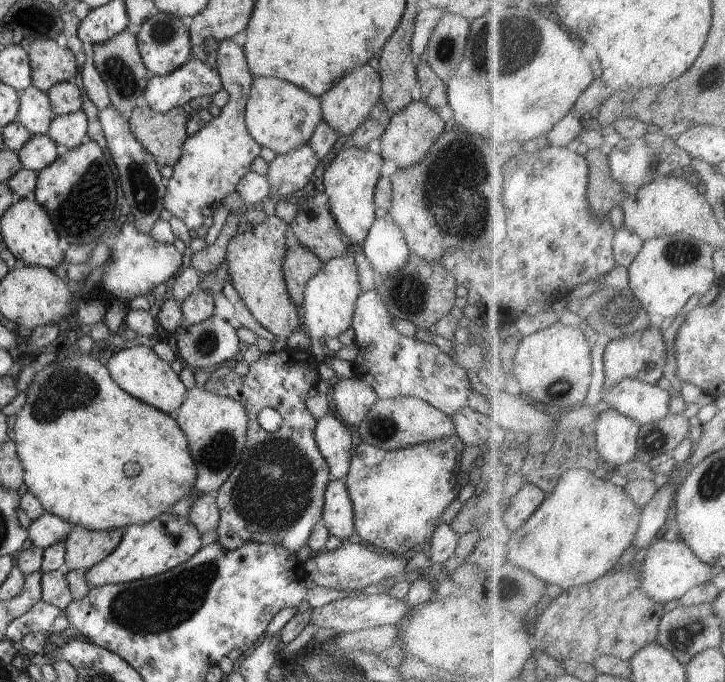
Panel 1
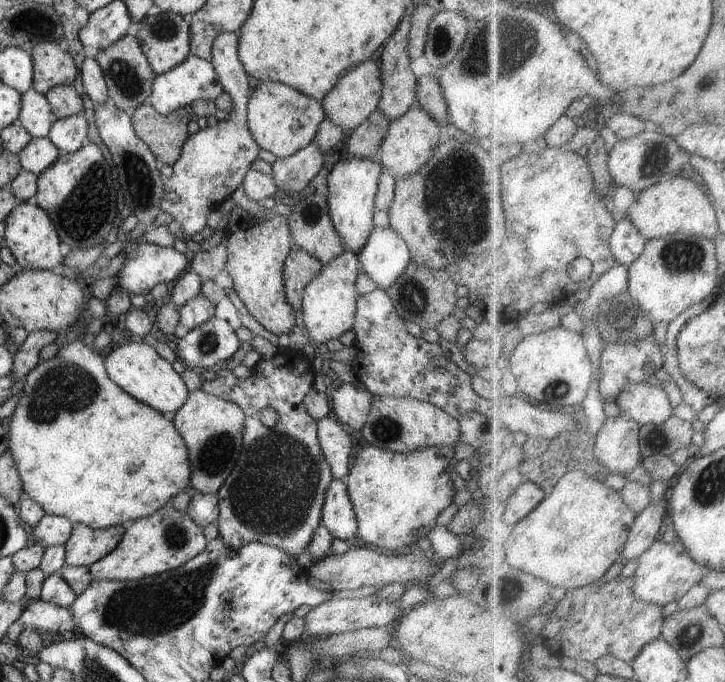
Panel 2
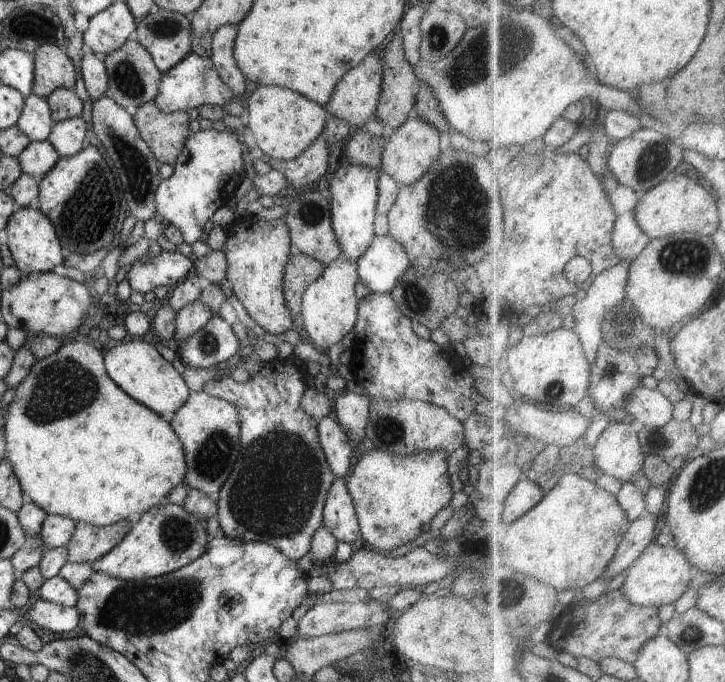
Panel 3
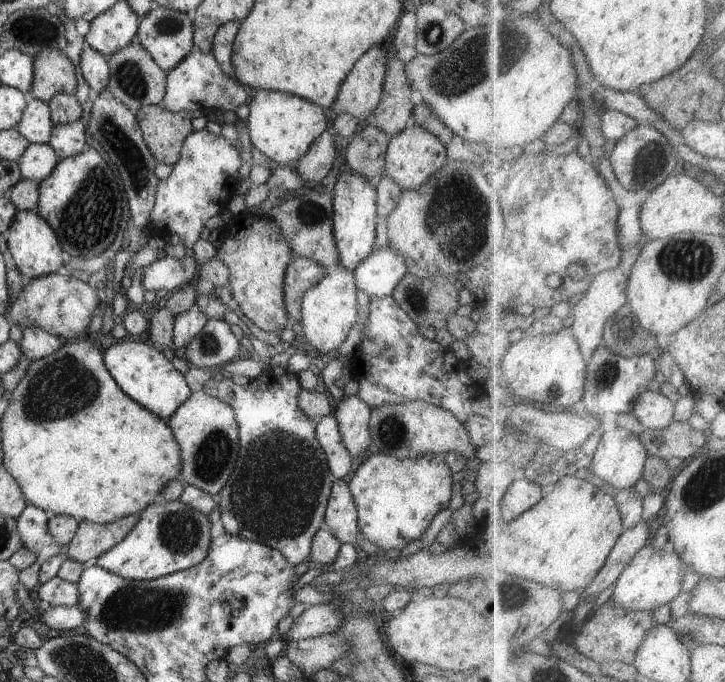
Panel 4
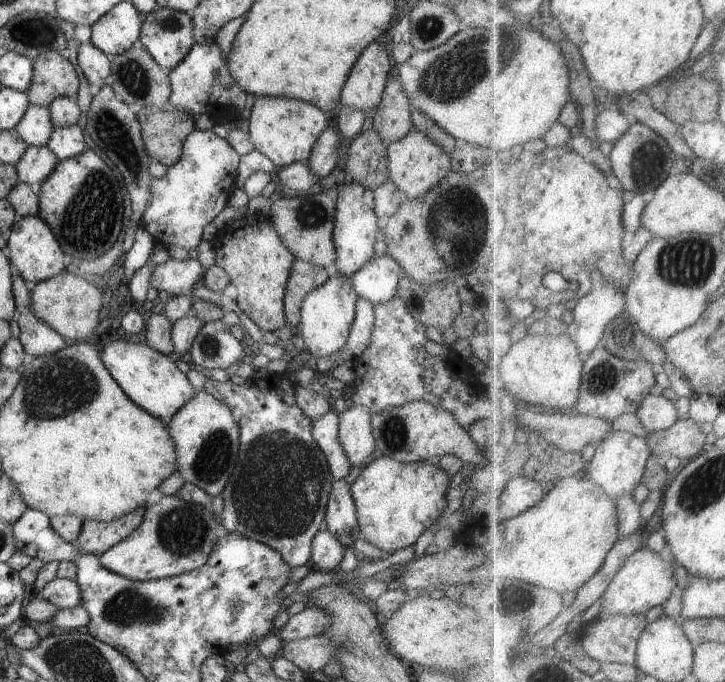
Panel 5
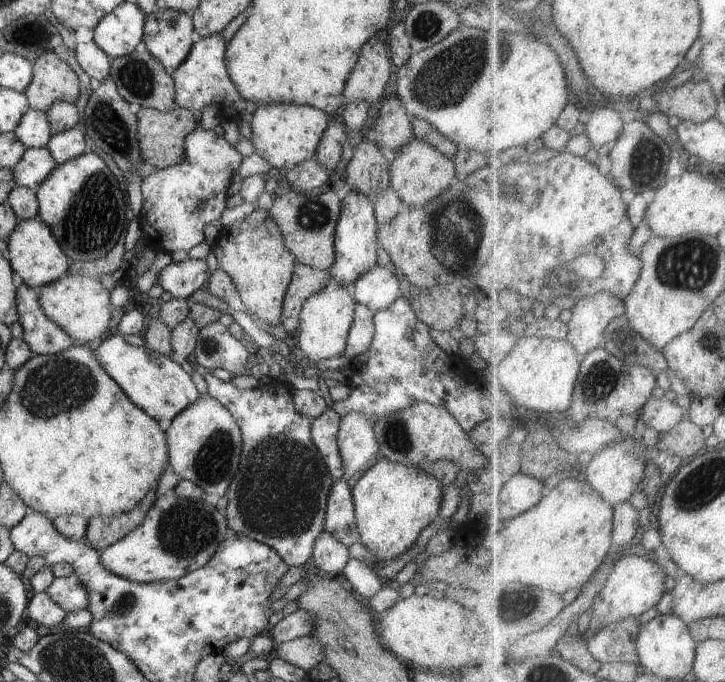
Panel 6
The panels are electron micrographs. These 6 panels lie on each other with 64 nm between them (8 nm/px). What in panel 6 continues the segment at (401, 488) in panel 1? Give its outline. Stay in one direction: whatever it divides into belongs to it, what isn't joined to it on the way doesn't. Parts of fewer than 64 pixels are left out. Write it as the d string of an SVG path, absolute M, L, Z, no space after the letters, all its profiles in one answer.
M378 457L351 482L351 493L359 541L380 563L385 563L410 550L420 532L438 520L445 491L442 482L420 466L406 466Z

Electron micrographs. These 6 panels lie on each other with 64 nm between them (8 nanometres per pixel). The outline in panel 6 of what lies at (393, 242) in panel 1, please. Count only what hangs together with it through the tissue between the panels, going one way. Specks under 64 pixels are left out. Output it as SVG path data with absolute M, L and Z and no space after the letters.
M380 264L358 276L348 289L357 304L364 304L374 313L388 308L402 296L398 277L390 268Z

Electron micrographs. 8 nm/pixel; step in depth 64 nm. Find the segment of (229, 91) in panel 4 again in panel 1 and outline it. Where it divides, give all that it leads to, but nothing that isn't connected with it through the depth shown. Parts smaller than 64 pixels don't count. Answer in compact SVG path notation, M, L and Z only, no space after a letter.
M190 57L180 68L166 76L150 77L143 100L154 112L166 113L199 96L212 96L222 88L216 69Z

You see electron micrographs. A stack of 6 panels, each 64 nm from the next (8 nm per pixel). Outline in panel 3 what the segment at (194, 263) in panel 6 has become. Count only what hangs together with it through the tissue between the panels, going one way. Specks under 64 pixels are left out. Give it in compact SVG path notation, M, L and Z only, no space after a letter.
M161 250L152 257L145 252L130 266L126 280L132 290L144 295L161 284L172 288L193 271L194 261L179 251Z

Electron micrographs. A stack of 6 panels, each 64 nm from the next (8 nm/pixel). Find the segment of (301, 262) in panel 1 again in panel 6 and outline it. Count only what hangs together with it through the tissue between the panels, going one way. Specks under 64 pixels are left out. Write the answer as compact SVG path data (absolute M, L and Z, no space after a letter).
M297 263L294 276L288 284L282 305L282 326L290 334L300 324L302 304L313 294L322 292L331 280L329 271L312 268L306 264Z

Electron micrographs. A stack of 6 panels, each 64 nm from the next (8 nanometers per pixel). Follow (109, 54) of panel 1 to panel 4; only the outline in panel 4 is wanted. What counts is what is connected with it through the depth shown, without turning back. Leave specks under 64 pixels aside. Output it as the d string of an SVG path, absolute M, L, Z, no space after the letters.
M132 42L122 50L115 52L108 58L110 67L110 78L108 90L111 95L131 109L137 112L139 108L146 105L160 105L166 94L166 76L150 53L139 43Z

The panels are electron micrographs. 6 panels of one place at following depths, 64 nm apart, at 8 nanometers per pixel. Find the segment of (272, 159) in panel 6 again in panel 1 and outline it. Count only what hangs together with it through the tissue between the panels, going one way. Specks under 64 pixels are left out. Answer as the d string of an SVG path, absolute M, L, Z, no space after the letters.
M268 76L252 80L250 95L245 106L245 123L250 136L263 148L284 154L308 143L314 129L323 121L320 99L306 88Z

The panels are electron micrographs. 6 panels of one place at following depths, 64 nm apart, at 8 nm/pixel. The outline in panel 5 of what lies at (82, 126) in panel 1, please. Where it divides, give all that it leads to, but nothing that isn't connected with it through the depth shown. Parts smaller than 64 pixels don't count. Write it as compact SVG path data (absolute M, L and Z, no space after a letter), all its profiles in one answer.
M78 124L53 129L46 145L54 152L59 161L78 156L87 149L82 127Z

